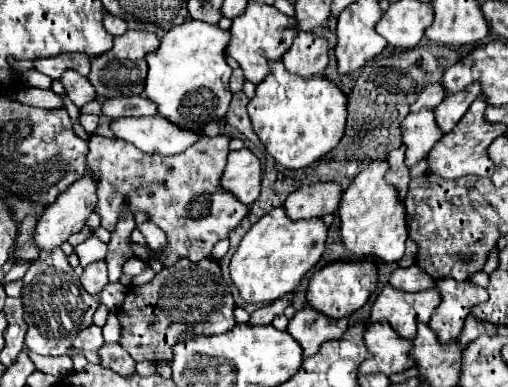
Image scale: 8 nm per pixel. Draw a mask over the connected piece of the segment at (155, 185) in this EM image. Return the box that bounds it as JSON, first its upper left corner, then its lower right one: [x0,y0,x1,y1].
[88,135,248,265]

